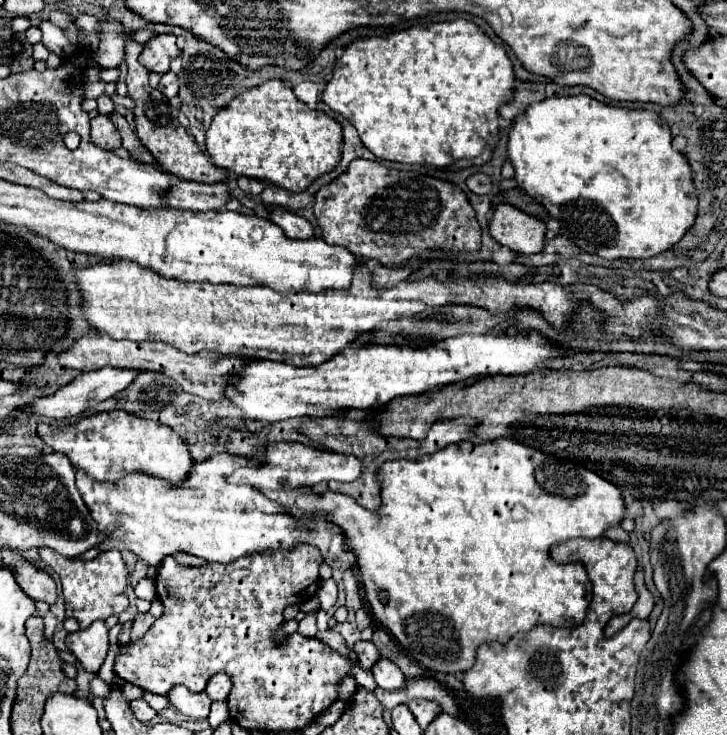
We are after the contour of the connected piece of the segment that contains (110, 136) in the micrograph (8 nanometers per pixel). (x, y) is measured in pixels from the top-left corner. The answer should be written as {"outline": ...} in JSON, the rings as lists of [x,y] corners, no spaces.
{"outline":[[[96,116],[90,120],[92,126],[92,142],[96,142],[96,146],[106,148],[106,150],[116,150],[120,148],[120,134],[114,126],[114,122],[110,120],[110,116]]]}

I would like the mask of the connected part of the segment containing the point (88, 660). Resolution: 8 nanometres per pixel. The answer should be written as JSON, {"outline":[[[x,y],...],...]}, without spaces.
{"outline":[[[94,622],[84,630],[68,634],[66,646],[88,672],[98,672],[110,646],[108,628],[104,622]]]}

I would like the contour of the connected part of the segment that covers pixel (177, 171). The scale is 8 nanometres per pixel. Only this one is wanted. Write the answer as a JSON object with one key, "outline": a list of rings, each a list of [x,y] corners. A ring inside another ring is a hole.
{"outline":[[[130,36],[124,38],[126,40],[126,62],[128,62],[128,76],[126,76],[126,84],[128,84],[128,96],[134,100],[134,120],[136,120],[136,134],[140,138],[140,142],[152,152],[152,156],[160,162],[162,170],[182,178],[182,180],[194,180],[194,182],[224,182],[226,180],[226,172],[216,168],[210,160],[210,156],[206,156],[204,152],[198,150],[194,138],[182,128],[182,124],[178,124],[178,110],[168,102],[168,98],[160,92],[150,88],[148,84],[148,70],[138,62],[140,50],[144,44],[134,42]]]}

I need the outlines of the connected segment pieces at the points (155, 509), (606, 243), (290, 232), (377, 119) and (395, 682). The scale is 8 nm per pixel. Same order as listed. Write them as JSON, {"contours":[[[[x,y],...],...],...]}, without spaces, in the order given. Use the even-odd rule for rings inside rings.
{"contours":[[[[212,454],[202,462],[194,462],[188,478],[180,484],[170,484],[148,474],[128,474],[122,480],[106,482],[106,498],[118,504],[112,514],[96,514],[96,480],[84,470],[76,470],[76,488],[82,494],[98,528],[104,530],[110,522],[118,522],[112,540],[122,542],[148,566],[156,566],[162,558],[174,552],[200,556],[208,562],[234,562],[240,556],[264,550],[290,550],[310,538],[310,530],[302,520],[292,518],[282,506],[262,496],[256,488],[234,486],[224,480],[226,474],[240,466],[240,456]]],[[[586,94],[580,96],[554,96],[554,98],[546,98],[544,102],[536,102],[536,106],[528,106],[526,114],[516,118],[516,126],[512,126],[512,134],[508,138],[508,154],[510,160],[514,164],[516,170],[516,180],[518,186],[526,190],[526,194],[534,200],[538,200],[552,218],[556,218],[558,222],[566,222],[562,228],[570,232],[570,238],[580,250],[588,252],[588,254],[598,254],[600,258],[608,258],[608,260],[616,260],[616,258],[652,258],[658,256],[666,250],[670,250],[694,224],[696,220],[696,210],[698,210],[698,196],[696,196],[696,188],[694,188],[694,178],[692,178],[692,168],[688,164],[688,158],[672,148],[672,134],[670,134],[670,126],[666,124],[666,120],[652,112],[652,110],[642,110],[642,108],[624,108],[624,106],[610,106],[610,104],[602,104]]],[[[268,206],[268,214],[270,214],[270,222],[280,226],[280,230],[284,232],[286,238],[308,240],[308,238],[314,236],[314,230],[312,230],[310,222],[304,220],[302,216],[294,214],[294,212],[288,212],[280,206]]],[[[458,18],[350,44],[336,62],[332,80],[322,92],[322,102],[346,116],[356,126],[362,144],[380,160],[470,168],[490,162],[500,140],[498,110],[502,104],[512,102],[512,96],[514,70],[506,50],[492,42],[474,22]]],[[[380,658],[370,670],[374,674],[376,684],[384,690],[396,690],[406,682],[404,674],[400,674],[400,670],[396,670],[396,666],[392,666],[392,662],[388,662],[386,658]]]]}

